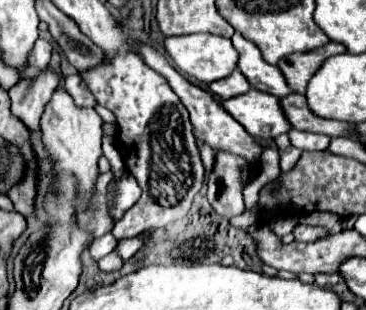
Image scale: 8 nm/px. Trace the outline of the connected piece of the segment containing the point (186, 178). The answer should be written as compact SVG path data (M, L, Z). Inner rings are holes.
M131 51L119 53L109 63L99 65L99 69L91 69L91 73L81 73L81 75L87 81L97 103L107 107L109 111L113 111L113 115L117 117L117 123L121 127L121 131L117 135L119 151L125 159L129 173L135 175L135 179L139 181L139 185L143 189L141 199L123 215L123 219L119 219L115 223L111 233L117 239L137 237L145 229L165 227L165 225L185 217L191 207L193 197L199 193L199 189L203 185L205 169L203 169L203 163L199 157L199 149L195 145L193 127L189 123L189 113L187 113L185 105L179 101L179 97L173 93L173 89L169 87L167 79L163 75L159 75L157 71L153 71L149 65L145 65L145 61L137 53L131 53Z

